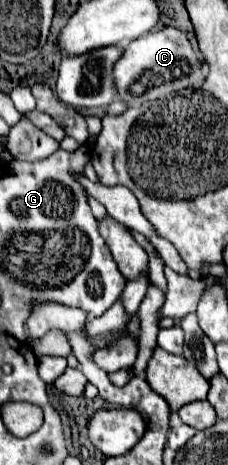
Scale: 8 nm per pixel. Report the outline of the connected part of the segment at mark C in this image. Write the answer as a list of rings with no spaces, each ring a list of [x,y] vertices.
[[[166,27],[128,43],[122,57],[114,63],[114,87],[118,99],[128,107],[144,105],[144,101],[154,101],[166,93],[190,87],[200,77],[200,69],[202,61],[192,51],[186,35],[182,35],[178,29]]]

